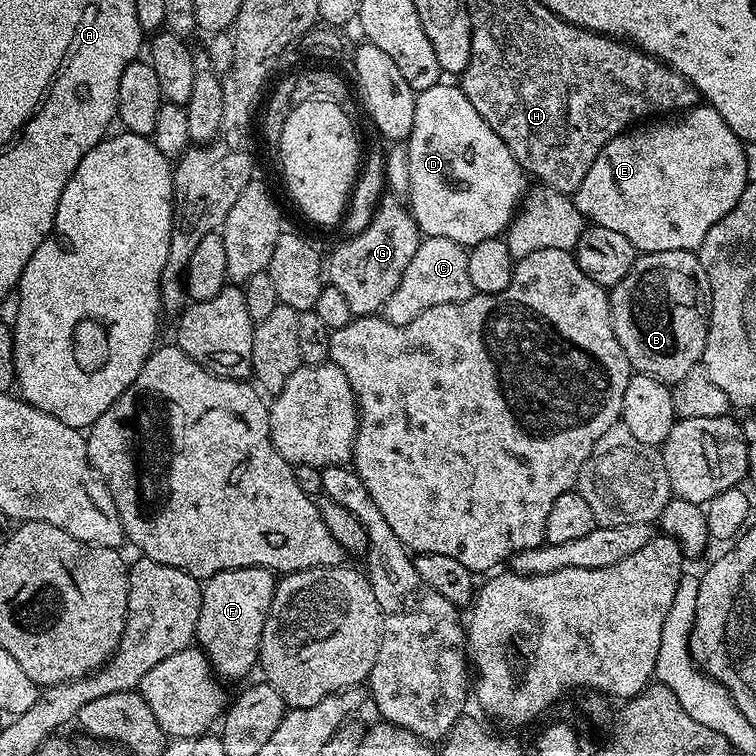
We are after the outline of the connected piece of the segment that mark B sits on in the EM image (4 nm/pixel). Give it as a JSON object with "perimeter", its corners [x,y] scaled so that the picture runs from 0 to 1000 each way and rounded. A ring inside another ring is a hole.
{"perimeter":[[[876,331],[843,337],[828,368],[823,368],[823,373],[804,386],[804,398],[817,458],[823,458],[828,474],[835,479],[837,493],[888,511],[907,500],[907,495],[913,495],[913,489],[930,478],[942,390],[934,357],[929,357],[929,347],[919,332]]]}

